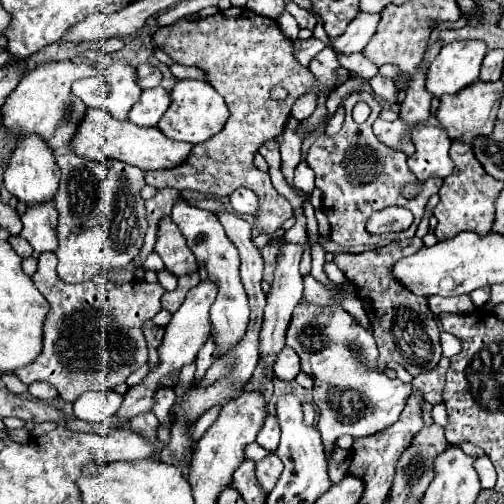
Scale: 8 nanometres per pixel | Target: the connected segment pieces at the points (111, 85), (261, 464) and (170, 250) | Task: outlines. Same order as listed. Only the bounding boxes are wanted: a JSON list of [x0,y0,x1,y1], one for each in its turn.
[[72,60,142,120],[256,454,282,494],[156,216,198,276]]

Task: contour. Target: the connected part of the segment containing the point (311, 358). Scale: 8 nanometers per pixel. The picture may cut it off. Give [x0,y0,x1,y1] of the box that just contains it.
[286,304,412,459]

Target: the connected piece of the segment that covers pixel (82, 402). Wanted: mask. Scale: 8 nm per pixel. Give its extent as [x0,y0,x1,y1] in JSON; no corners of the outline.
[74,390,122,424]

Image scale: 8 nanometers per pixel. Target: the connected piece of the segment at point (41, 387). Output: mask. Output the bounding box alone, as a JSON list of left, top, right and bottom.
[28,382,58,400]

